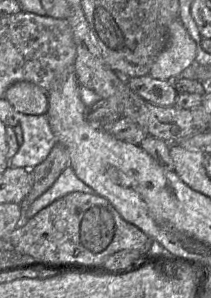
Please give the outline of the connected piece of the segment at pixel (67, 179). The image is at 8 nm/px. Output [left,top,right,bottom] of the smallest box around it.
[20,167,95,225]

